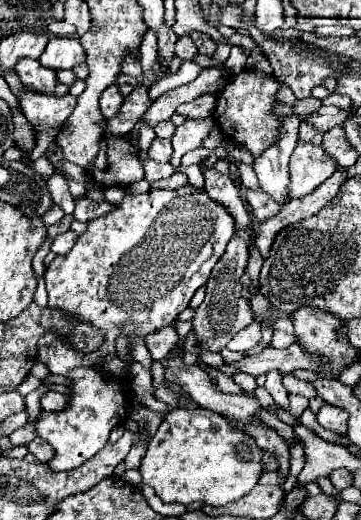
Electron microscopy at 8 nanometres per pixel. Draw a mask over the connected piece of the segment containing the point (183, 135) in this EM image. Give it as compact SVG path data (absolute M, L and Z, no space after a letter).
M201 118L201 120L187 120L185 124L177 126L177 132L171 138L173 144L173 156L171 156L171 166L179 168L181 166L181 156L199 148L203 144L203 138L211 132L213 120L211 118Z

